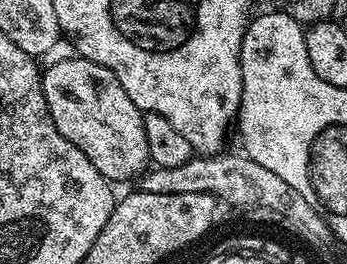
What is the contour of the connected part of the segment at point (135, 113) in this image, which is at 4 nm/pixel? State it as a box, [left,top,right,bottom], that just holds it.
[40,55,149,182]

